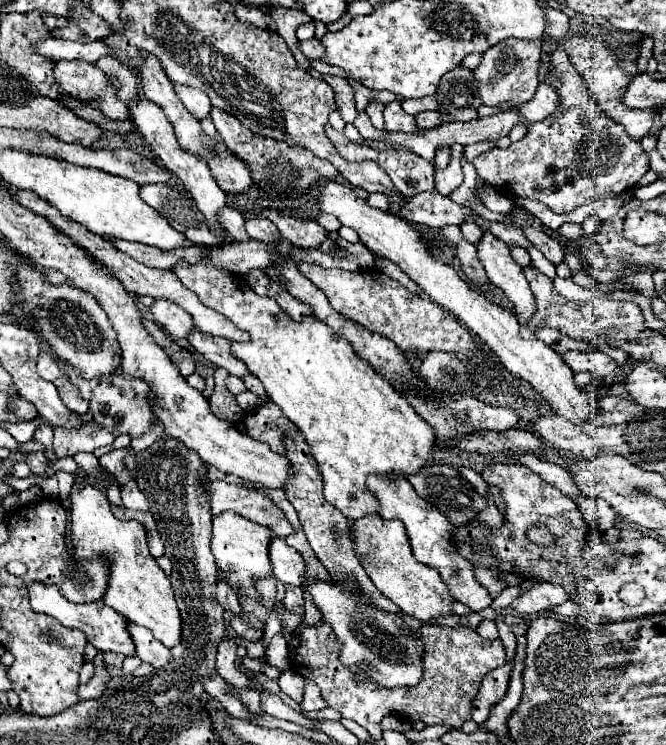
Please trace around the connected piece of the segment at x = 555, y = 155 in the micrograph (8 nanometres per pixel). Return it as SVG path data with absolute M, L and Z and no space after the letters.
M563 48L551 54L551 62L555 64L555 74L563 78L561 82L553 82L555 90L561 94L557 114L551 114L541 124L529 126L525 138L513 142L509 148L483 152L473 164L479 178L489 186L539 200L553 212L563 214L629 190L649 170L649 156L643 152L641 142L633 142L633 138L623 132L623 126L605 118L597 102L591 100L583 78L577 74Z

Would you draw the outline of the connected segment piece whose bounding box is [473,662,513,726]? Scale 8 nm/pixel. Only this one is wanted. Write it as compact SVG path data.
M507 662L495 670L491 670L483 682L481 682L481 690L477 694L477 706L473 706L473 720L483 726L483 722L489 716L491 706L495 706L507 692L509 686L509 676L513 670L513 662Z

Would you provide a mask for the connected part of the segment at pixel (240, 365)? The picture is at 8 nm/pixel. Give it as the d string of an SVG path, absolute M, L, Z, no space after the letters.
M193 328L193 334L189 336L189 344L201 352L209 362L213 362L215 366L223 366L225 370L229 370L229 374L233 376L249 376L249 368L245 362L241 362L239 358L235 358L231 354L231 340L225 338L213 338L207 334L201 334L197 328Z

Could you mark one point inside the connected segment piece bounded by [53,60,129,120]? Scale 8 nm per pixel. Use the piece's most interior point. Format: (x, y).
(83, 80)

